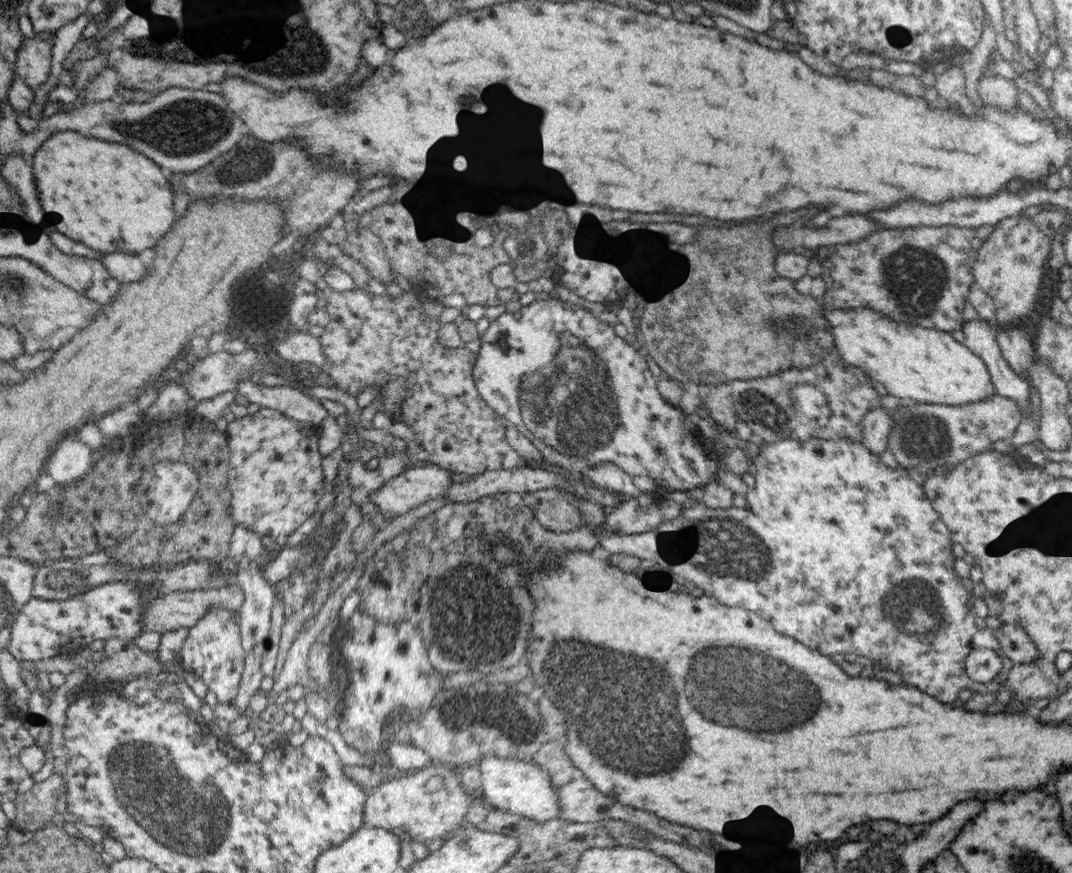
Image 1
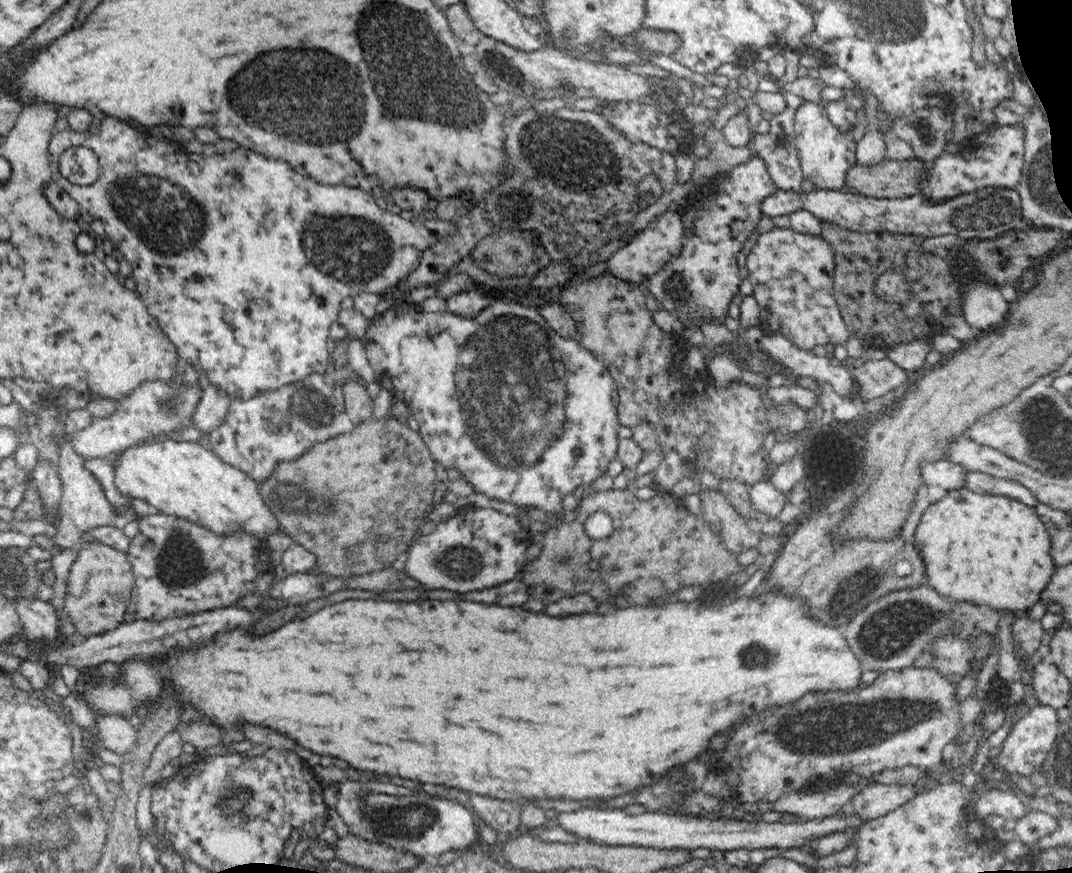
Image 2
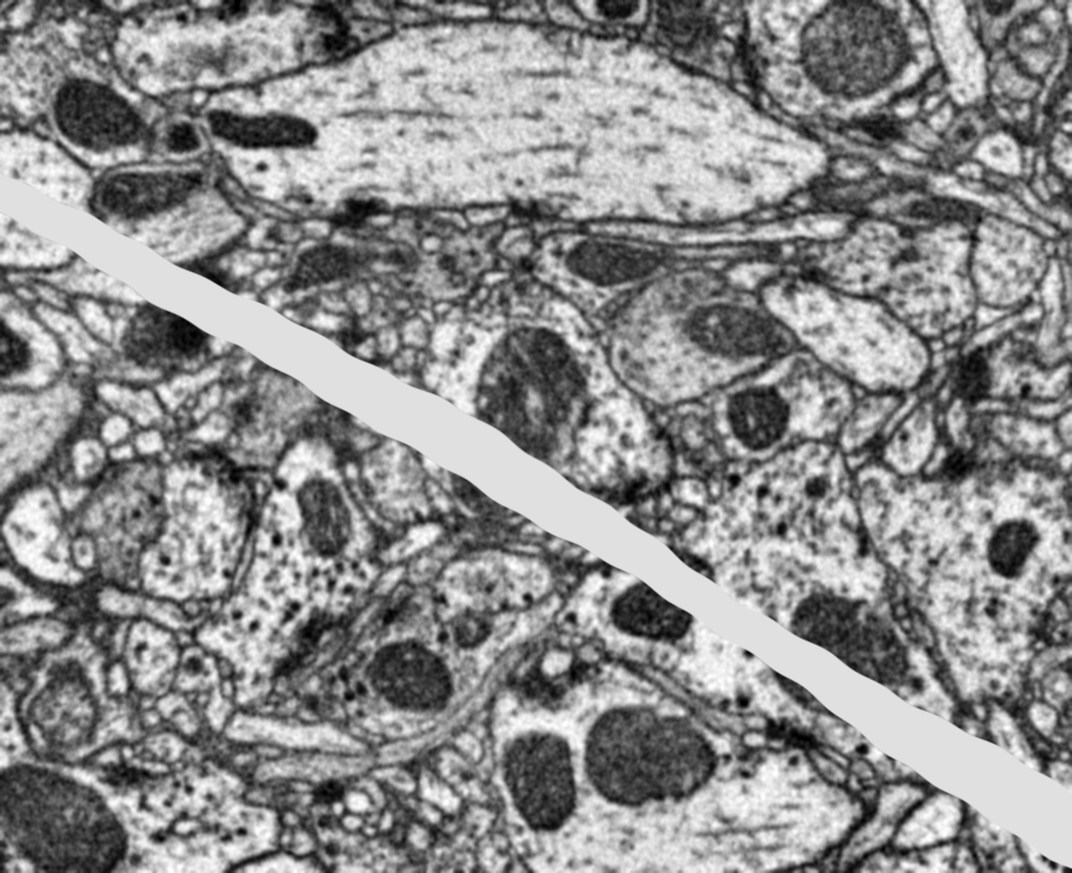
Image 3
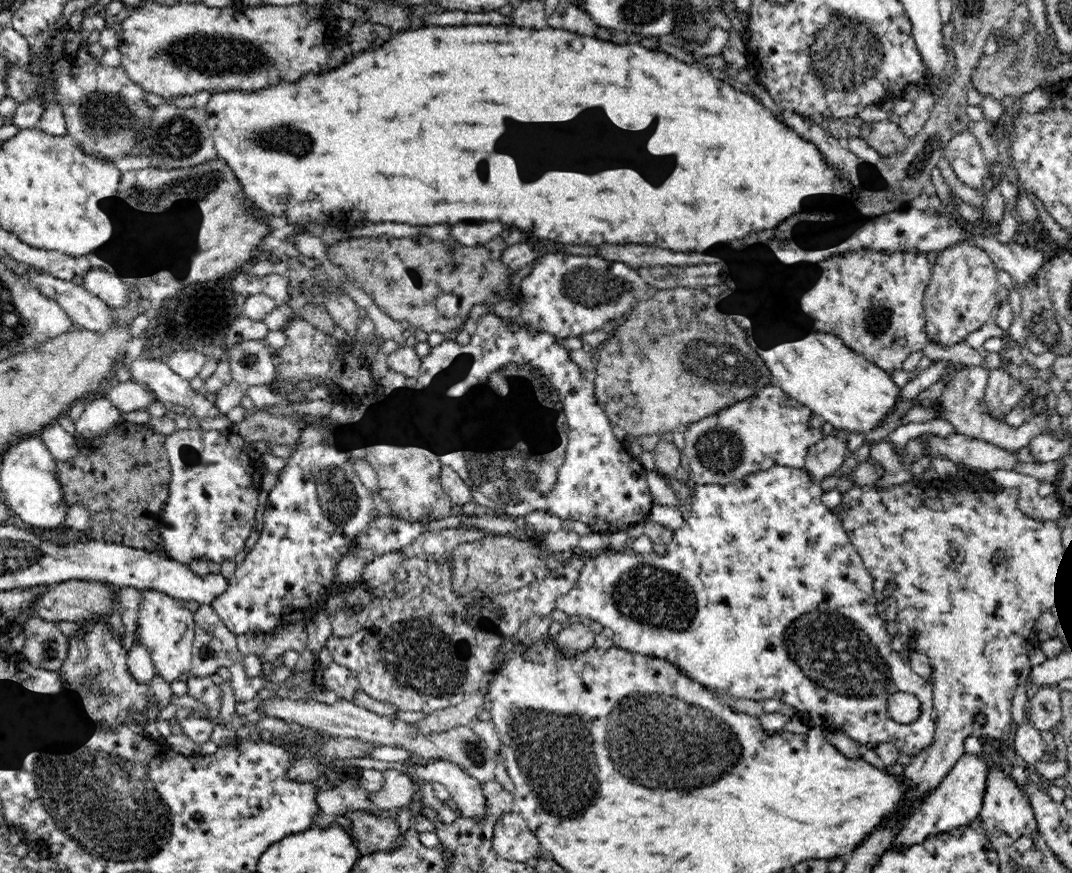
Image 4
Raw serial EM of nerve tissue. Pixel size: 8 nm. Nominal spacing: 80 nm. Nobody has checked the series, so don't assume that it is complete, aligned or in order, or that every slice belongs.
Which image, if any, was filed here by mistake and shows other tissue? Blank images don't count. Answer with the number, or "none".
none

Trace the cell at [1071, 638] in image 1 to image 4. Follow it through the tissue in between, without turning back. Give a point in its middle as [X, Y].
[970, 573]

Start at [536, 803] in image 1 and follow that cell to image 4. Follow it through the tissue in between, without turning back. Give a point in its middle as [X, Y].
[466, 793]

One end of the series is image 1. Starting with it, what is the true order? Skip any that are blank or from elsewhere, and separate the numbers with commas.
1, 2, 4, 3

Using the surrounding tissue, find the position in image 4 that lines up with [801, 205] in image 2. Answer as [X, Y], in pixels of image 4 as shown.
[194, 582]

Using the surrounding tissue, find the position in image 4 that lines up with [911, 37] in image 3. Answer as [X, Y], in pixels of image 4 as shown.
[892, 40]

